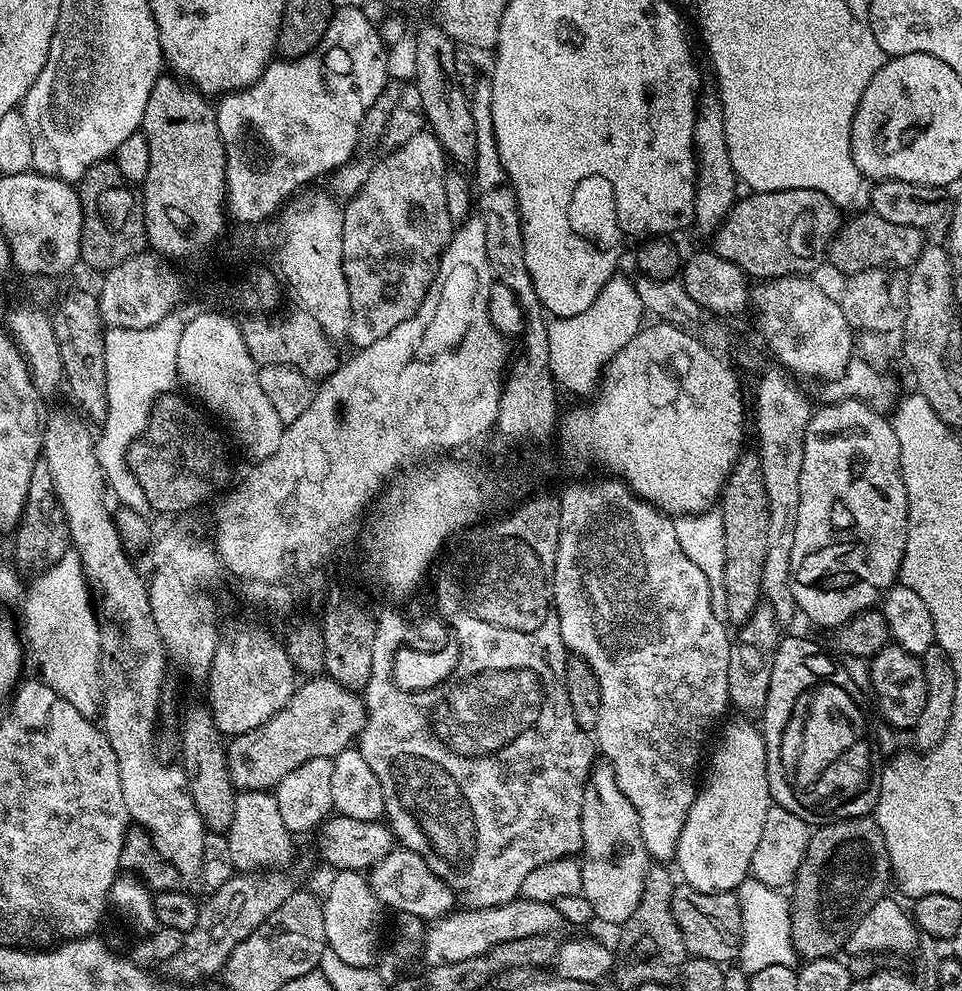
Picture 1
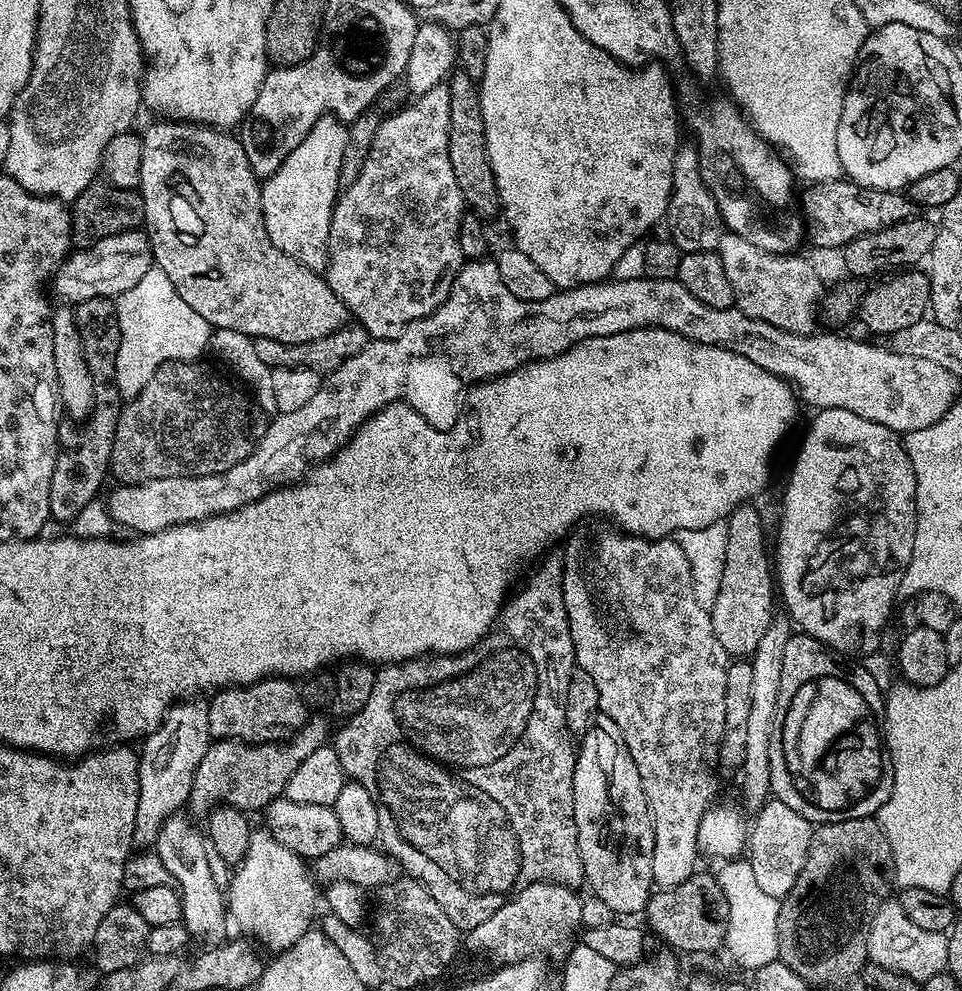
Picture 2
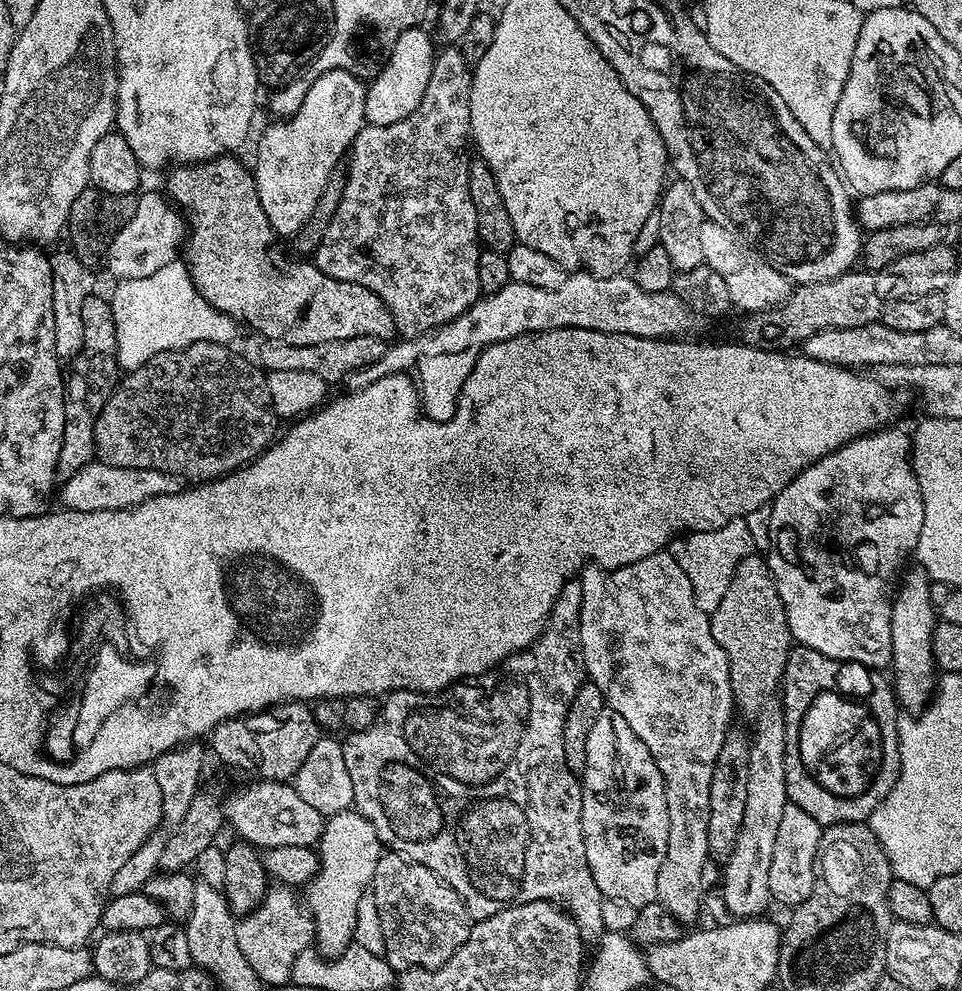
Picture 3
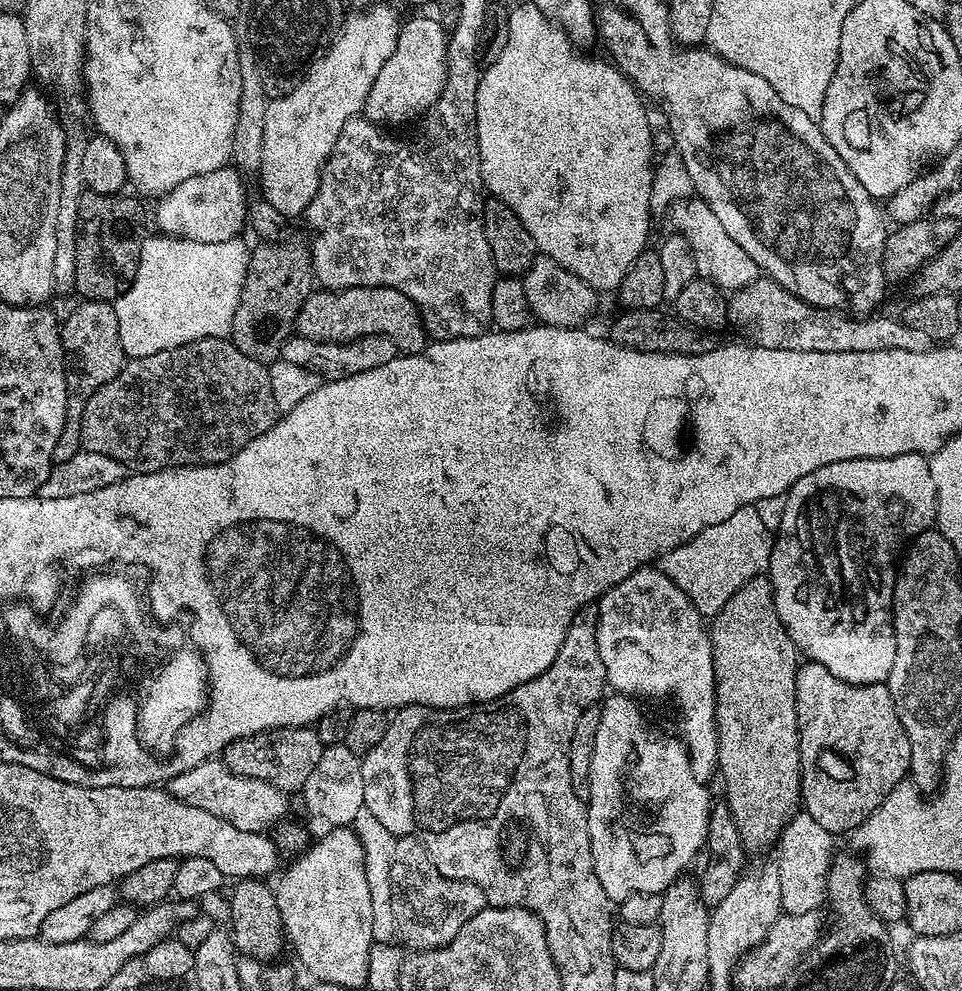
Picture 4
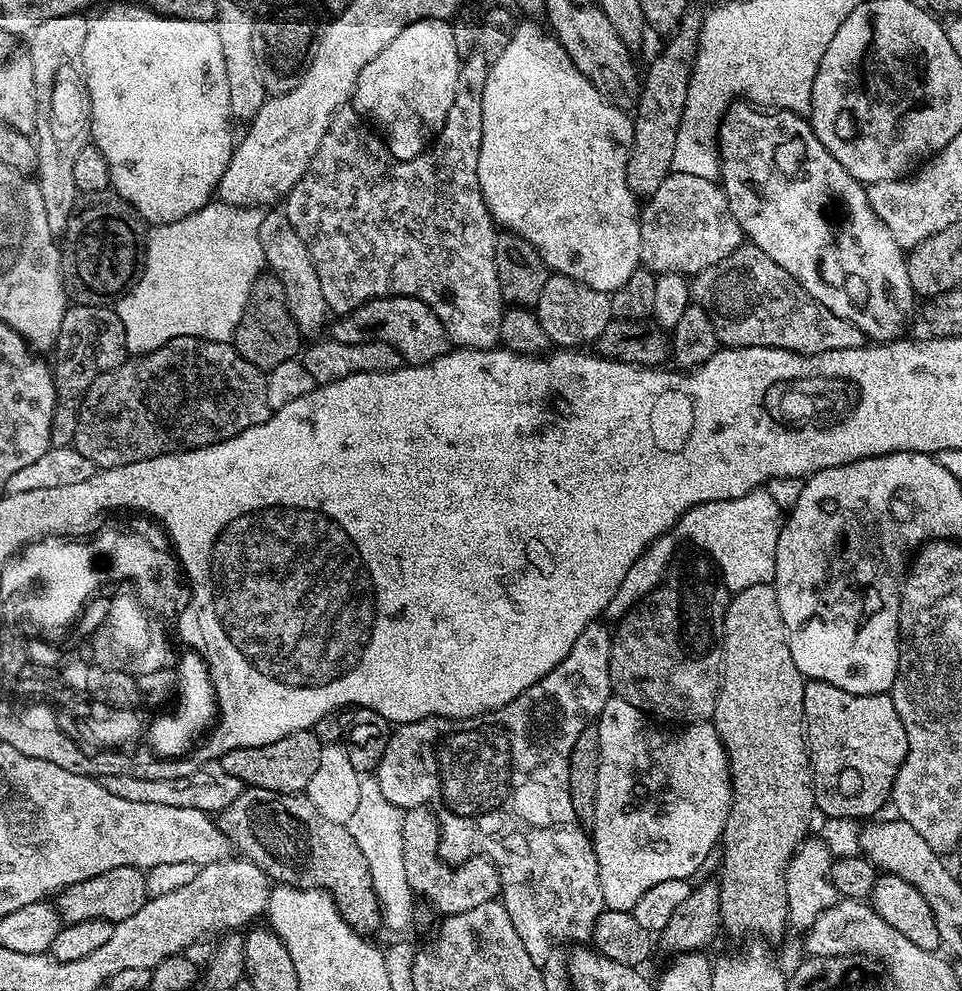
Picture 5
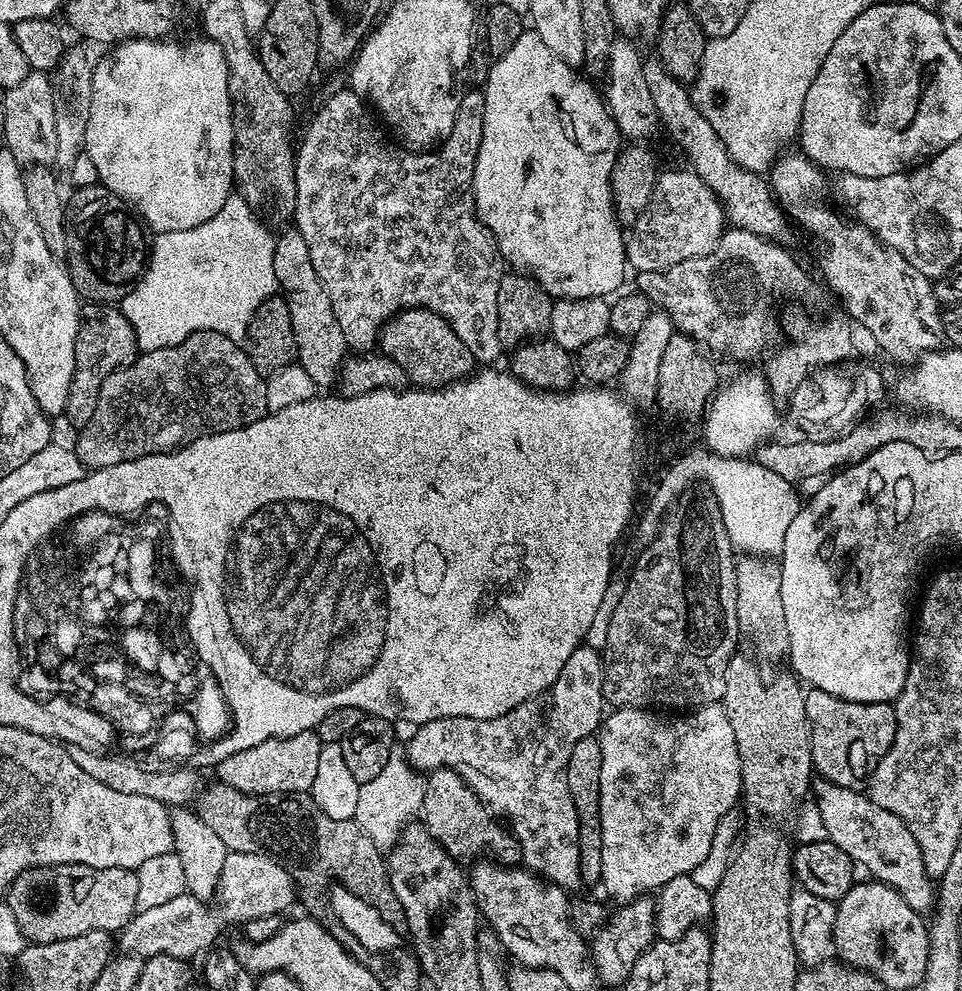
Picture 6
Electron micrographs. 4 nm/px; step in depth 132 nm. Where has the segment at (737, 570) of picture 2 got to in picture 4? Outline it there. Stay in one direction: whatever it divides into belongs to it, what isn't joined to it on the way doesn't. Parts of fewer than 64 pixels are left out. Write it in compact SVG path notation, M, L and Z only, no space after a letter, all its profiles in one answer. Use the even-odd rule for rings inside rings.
M767 575L750 578L750 582L746 582L746 586L742 586L742 590L738 590L734 594L734 598L730 598L730 602L726 602L726 606L722 606L719 614L711 617L710 635L712 638L712 661L716 671L716 733L718 734L716 766L718 776L724 779L724 796L722 796L722 800L723 803L728 805L730 814L734 818L734 826L738 826L738 834L744 843L745 853L764 852L768 847L771 849L779 841L782 830L788 825L790 818L795 816L802 808L800 798L800 727L798 726L798 710L794 698L798 653L790 634L778 618L772 582Z

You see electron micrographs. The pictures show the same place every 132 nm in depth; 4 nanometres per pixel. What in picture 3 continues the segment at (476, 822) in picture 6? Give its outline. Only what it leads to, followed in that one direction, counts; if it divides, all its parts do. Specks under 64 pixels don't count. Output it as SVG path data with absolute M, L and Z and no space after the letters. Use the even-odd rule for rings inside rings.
M388 850L381 853L370 888L384 934L383 956L398 974L405 972L406 969L436 969L444 965L469 937L474 922L472 913L465 906L461 896L429 867L415 863L400 852Z

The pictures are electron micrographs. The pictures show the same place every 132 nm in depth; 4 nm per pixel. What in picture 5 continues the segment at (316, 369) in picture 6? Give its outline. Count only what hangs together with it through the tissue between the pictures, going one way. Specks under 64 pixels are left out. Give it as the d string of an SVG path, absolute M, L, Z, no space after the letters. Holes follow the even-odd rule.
M282 210L265 211L260 237L264 263L282 282L286 290L286 302L290 306L290 314L301 333L320 332L323 328L325 331L330 320L326 294L322 294L322 282L318 278L314 258L310 258L310 250L306 242L302 242L302 234L294 230L294 222L290 222L290 218Z

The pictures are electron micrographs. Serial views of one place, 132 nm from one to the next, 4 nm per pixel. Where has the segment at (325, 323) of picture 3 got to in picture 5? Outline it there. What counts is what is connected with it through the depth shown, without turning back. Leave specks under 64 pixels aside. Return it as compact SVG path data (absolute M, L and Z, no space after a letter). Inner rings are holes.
M380 296L376 300L368 300L352 312L337 315L331 321L331 339L347 344L367 340L386 342L386 346L394 346L409 365L428 364L450 351L448 330L439 311L428 304L431 303L427 299L418 296Z

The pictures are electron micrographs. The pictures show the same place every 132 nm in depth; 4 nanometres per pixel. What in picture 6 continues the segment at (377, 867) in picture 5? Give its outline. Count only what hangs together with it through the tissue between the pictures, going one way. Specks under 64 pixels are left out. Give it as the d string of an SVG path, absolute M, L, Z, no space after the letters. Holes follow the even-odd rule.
M398 746L393 748L381 774L360 785L353 820L367 834L375 849L390 850L400 839L401 832L421 811L425 786L426 778L413 768L406 759L405 751Z

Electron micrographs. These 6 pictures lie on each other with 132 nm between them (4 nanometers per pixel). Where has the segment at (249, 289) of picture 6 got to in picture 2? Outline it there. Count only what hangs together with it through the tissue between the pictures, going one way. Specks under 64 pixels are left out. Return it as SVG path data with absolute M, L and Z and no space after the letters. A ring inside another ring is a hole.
M155 266L149 268L142 282L115 297L114 303L120 327L115 381L121 397L137 396L142 386L150 382L156 368L167 360L196 362L204 351L209 351L214 331L212 325L202 318L202 314L194 314L194 310L190 310L190 306L178 298L178 290L174 290L170 278L166 278L162 269Z

